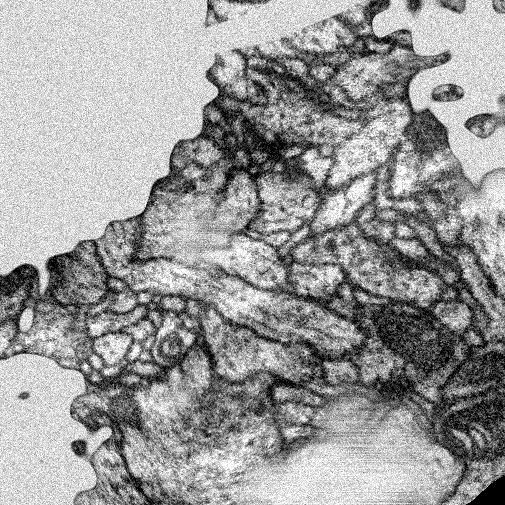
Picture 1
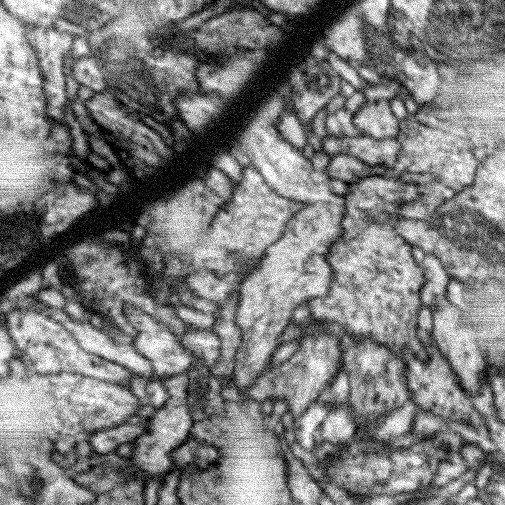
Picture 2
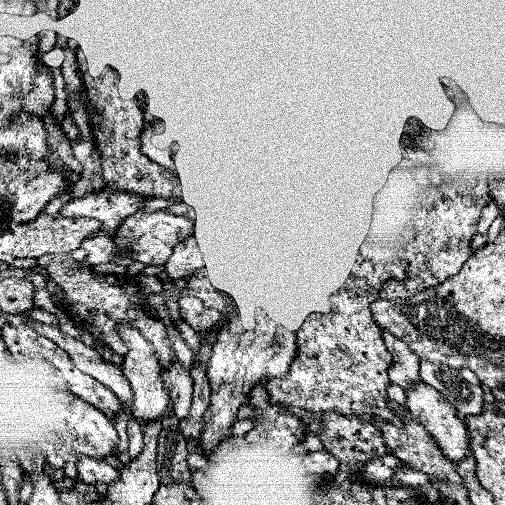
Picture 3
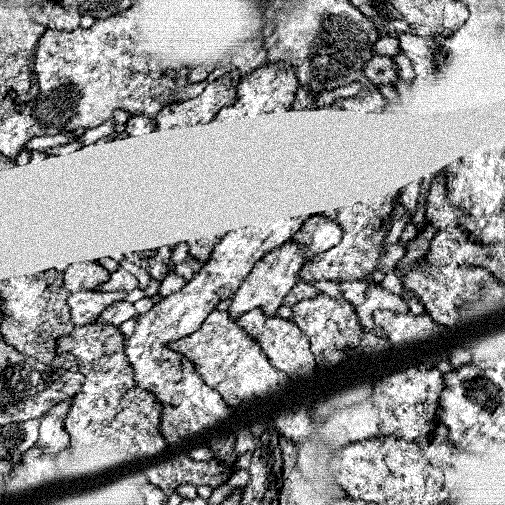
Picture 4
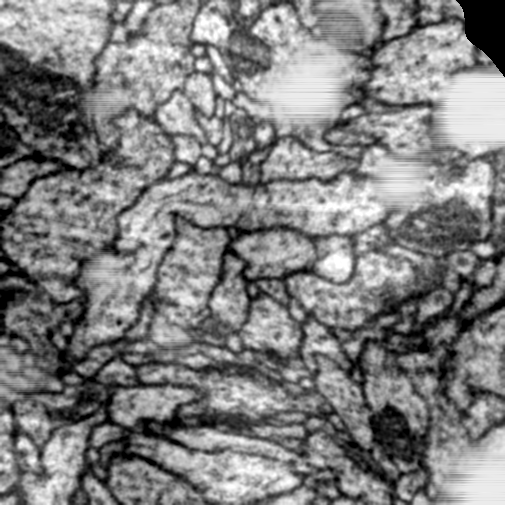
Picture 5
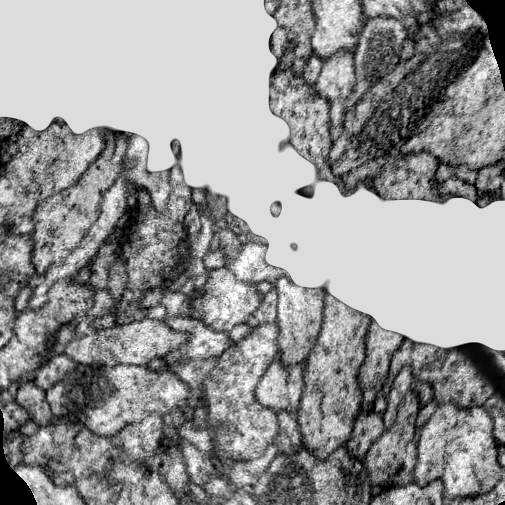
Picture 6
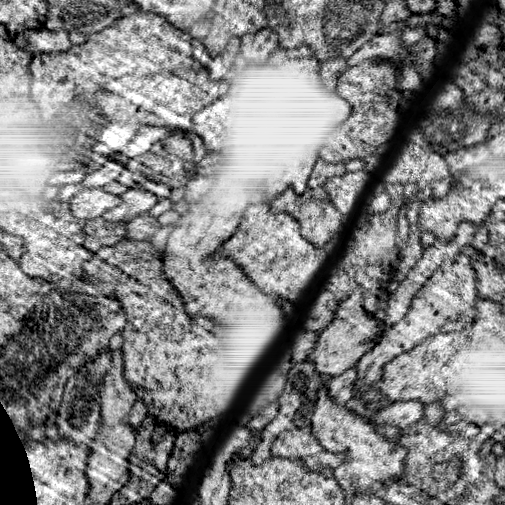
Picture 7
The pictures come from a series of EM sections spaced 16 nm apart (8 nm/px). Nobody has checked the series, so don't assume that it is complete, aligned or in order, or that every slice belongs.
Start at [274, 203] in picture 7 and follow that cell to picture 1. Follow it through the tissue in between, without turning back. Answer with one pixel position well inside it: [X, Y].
[235, 211]

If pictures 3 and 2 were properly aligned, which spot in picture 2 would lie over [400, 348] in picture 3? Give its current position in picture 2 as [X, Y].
[431, 264]

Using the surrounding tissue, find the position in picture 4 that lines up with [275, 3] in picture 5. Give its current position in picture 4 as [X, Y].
[37, 46]

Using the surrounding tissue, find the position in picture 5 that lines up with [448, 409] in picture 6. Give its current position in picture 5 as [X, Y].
[373, 86]

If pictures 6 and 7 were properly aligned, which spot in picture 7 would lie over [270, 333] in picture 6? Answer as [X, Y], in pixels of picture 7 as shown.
[325, 152]

